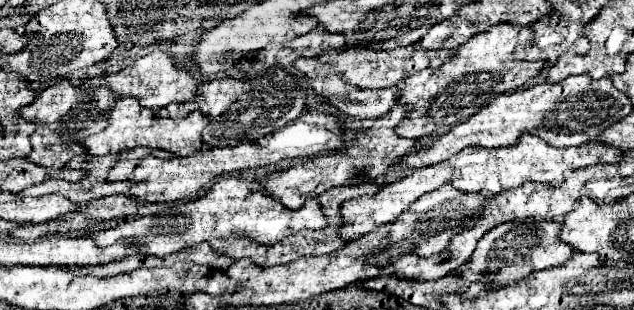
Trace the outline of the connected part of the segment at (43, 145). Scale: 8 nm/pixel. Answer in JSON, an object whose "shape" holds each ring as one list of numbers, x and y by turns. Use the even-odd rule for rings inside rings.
{"shape":[[62,80,54,86,44,88,32,104,20,110,20,118,36,124,36,130,30,136,32,152,26,158,30,158,30,162,40,164,44,168,54,168,54,170,64,168,64,164,70,158,84,154,84,148,80,146,82,138,96,134,106,126,104,118,108,118,108,108,112,106,112,102,114,94,104,86,84,90,78,84]]}

